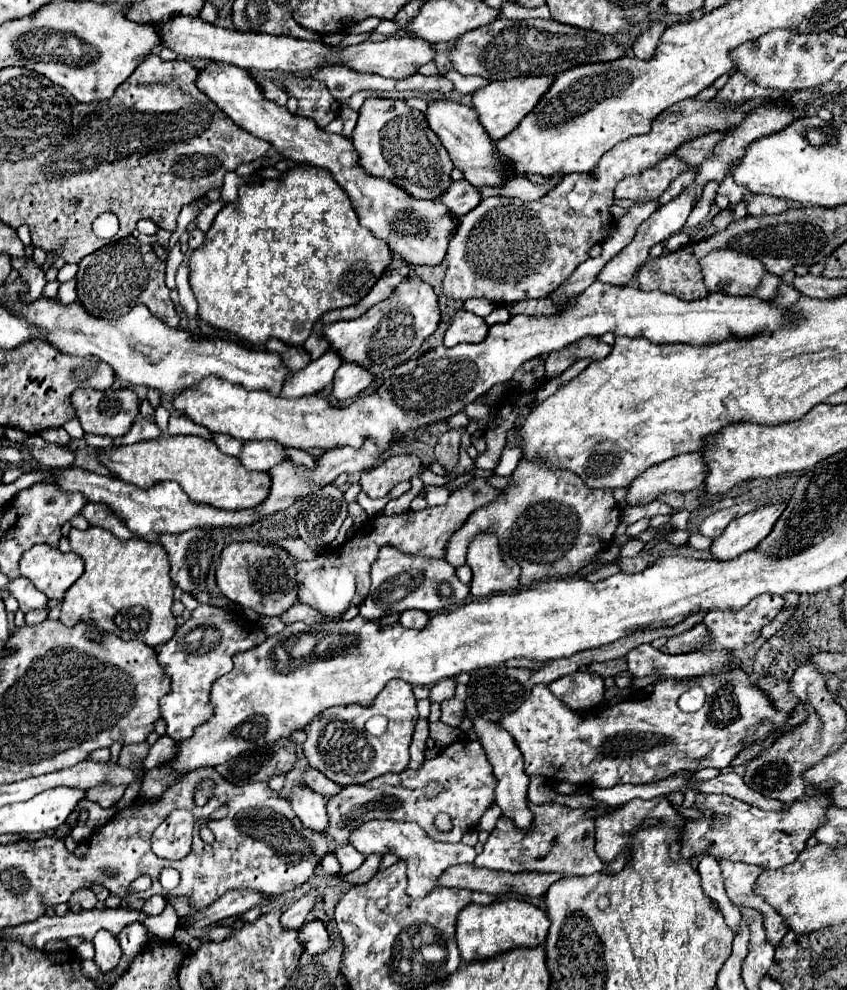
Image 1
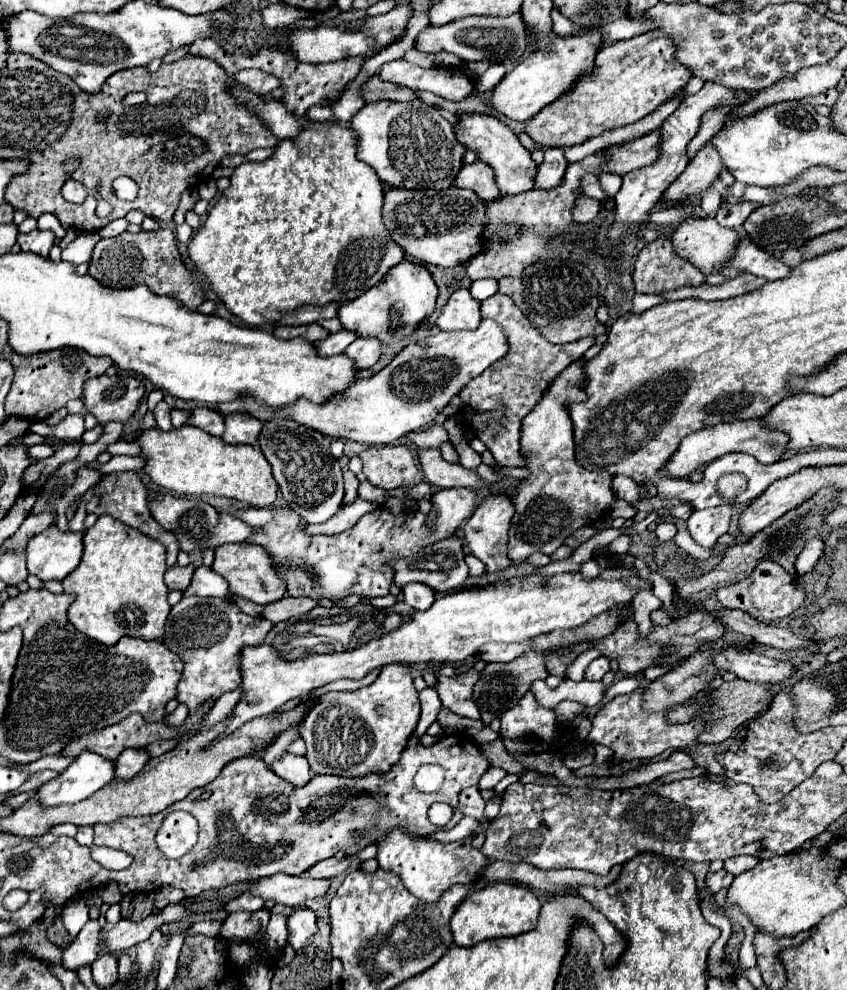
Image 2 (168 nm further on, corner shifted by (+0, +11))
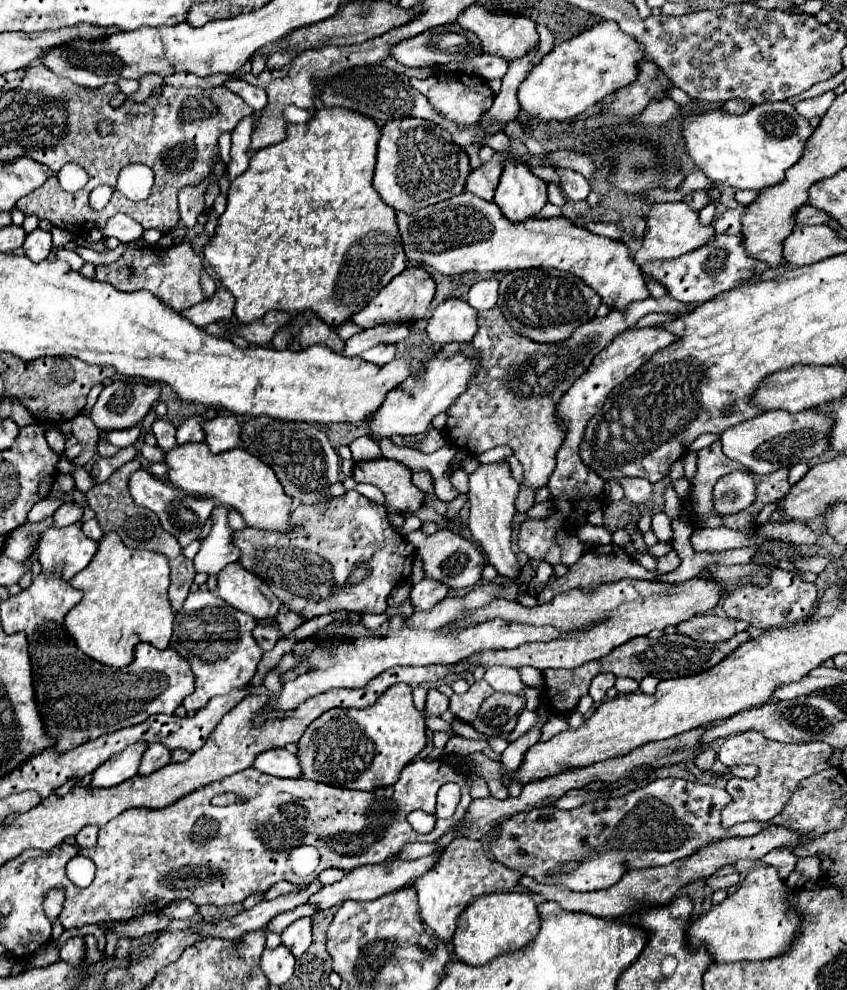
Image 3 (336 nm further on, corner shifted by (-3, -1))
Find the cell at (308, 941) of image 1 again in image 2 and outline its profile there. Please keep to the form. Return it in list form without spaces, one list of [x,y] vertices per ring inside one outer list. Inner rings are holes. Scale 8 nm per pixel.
[[[310,908],[296,910],[288,918],[288,942],[294,946],[294,950],[302,950],[302,946],[316,934],[316,914]]]

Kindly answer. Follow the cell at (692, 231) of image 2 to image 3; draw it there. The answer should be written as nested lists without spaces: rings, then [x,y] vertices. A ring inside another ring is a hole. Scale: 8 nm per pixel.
[[[685,202],[653,204],[645,216],[645,222],[647,222],[647,230],[645,230],[643,246],[633,256],[633,261],[639,266],[645,262],[651,262],[651,260],[671,260],[671,258],[683,256],[713,238],[713,228],[701,226],[699,214],[695,210],[689,210],[689,206]]]

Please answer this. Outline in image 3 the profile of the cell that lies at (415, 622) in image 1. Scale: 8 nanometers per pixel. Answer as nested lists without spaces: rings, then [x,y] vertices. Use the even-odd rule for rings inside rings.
[[[423,578],[421,582],[413,584],[411,590],[411,602],[415,610],[429,610],[437,602],[441,602],[449,594],[447,586],[441,586],[439,582],[433,582],[433,578]]]

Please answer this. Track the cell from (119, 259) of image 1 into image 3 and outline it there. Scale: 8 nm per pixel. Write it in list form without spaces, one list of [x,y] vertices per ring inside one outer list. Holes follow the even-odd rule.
[[[177,244],[171,248],[153,248],[153,250],[127,250],[117,262],[109,266],[97,266],[97,280],[115,286],[117,290],[133,292],[133,290],[149,290],[165,306],[173,306],[173,310],[181,312],[197,302],[203,302],[205,296],[199,286],[201,274],[201,258],[191,250],[191,244]],[[131,262],[131,264],[129,264]]]

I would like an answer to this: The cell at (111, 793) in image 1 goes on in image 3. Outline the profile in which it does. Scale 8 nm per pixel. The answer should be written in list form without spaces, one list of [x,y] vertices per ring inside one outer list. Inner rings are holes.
[[[151,744],[147,748],[147,752],[143,754],[139,774],[151,774],[169,762],[171,762],[171,750],[167,746],[161,746],[161,744]]]

